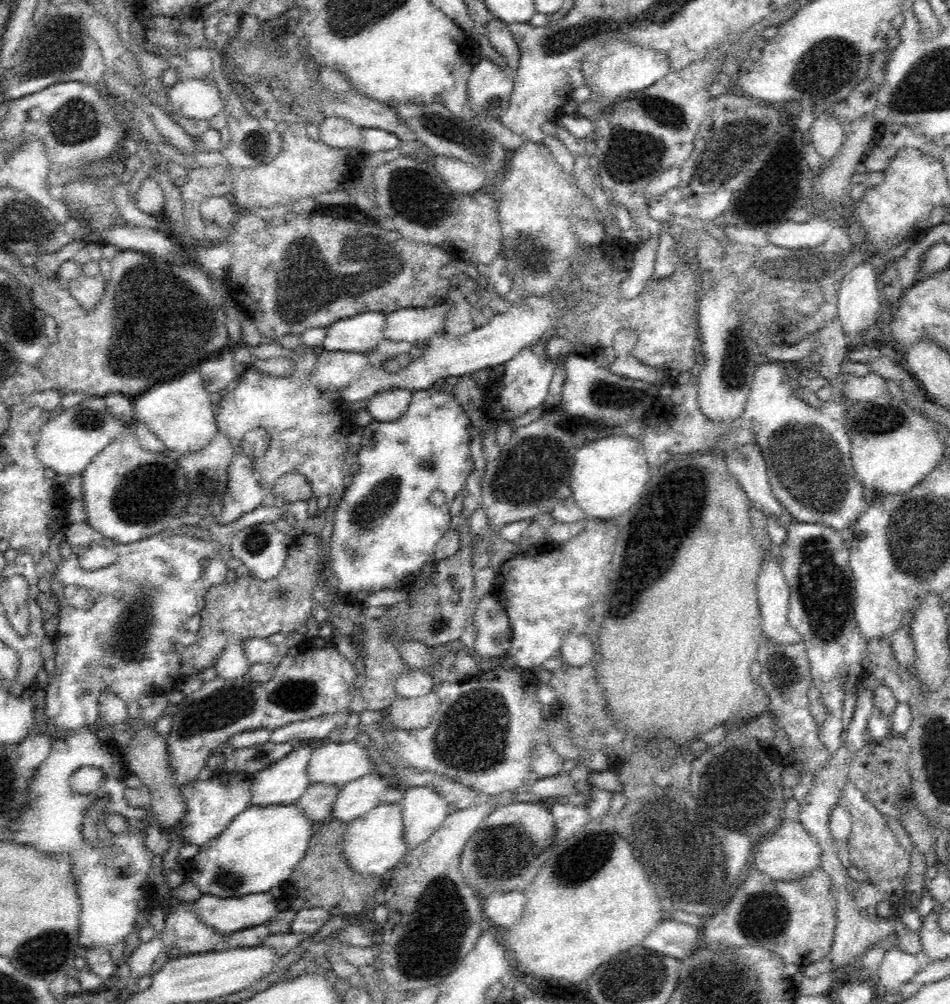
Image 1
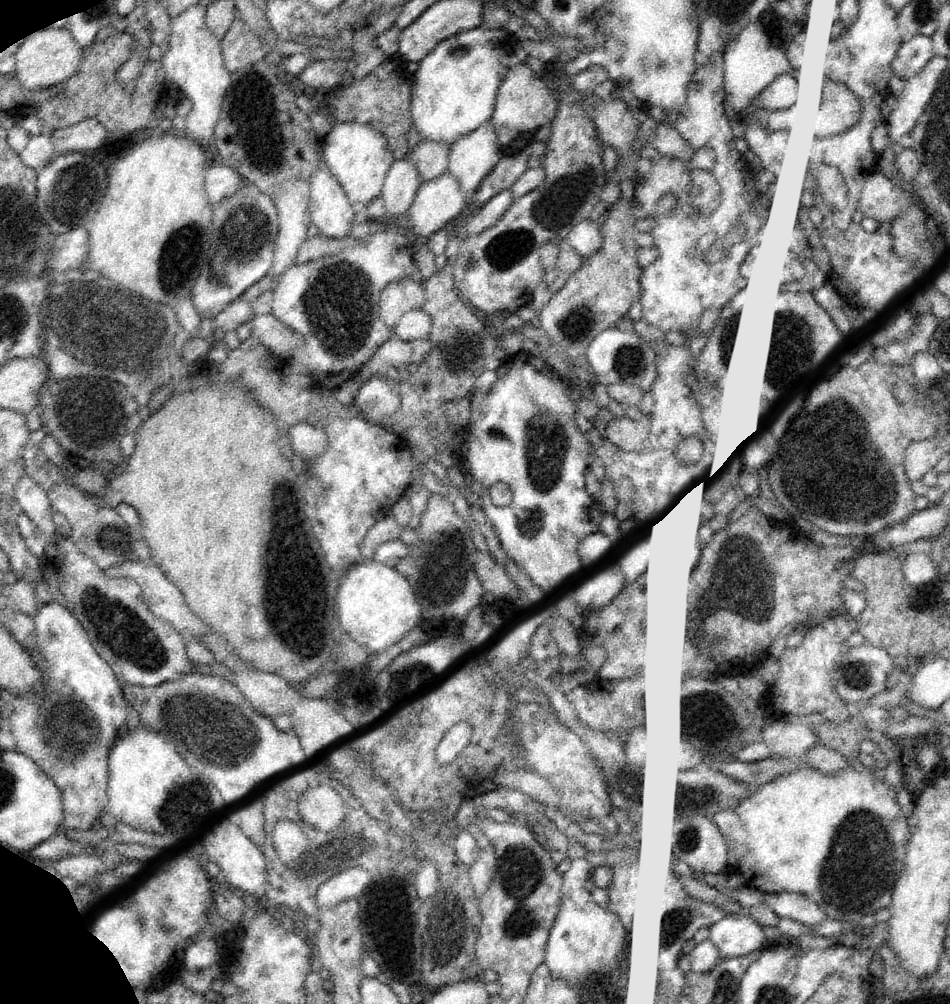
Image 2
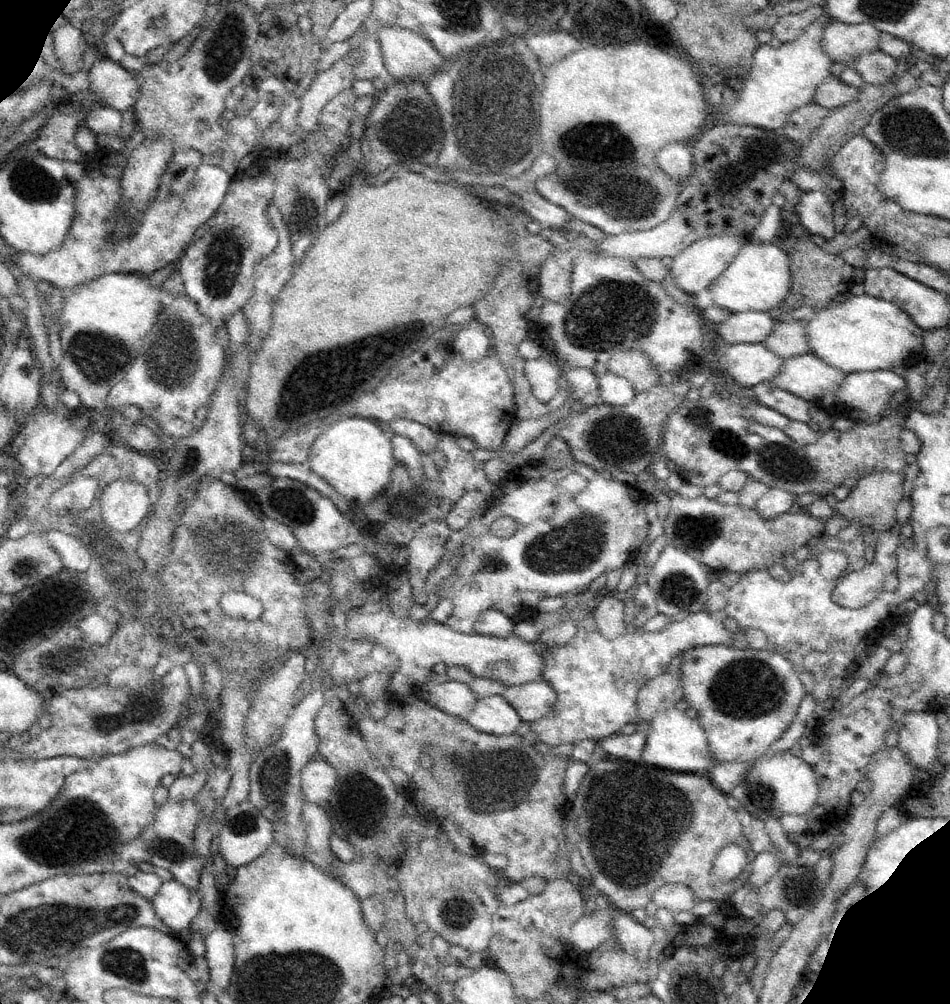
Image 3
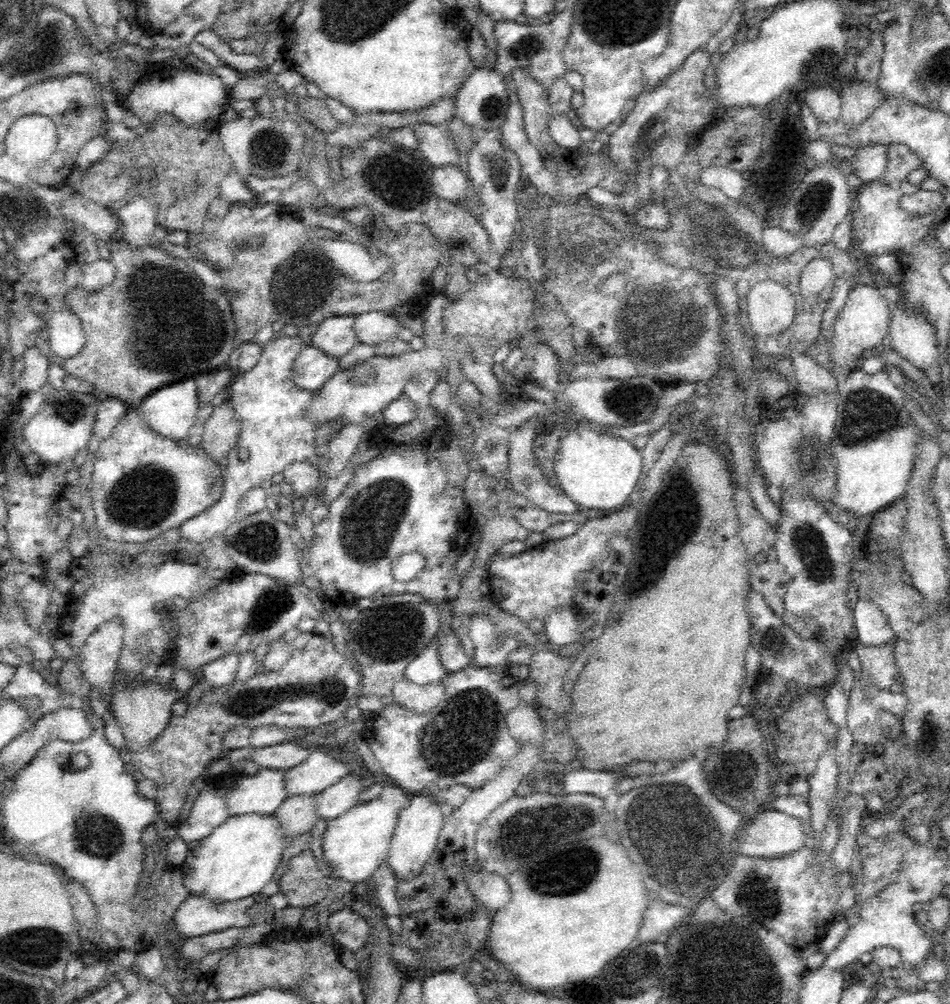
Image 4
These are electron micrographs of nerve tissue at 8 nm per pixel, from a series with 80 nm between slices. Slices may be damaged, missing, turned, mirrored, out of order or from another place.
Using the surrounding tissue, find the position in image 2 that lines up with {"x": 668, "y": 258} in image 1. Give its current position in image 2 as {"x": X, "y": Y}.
{"x": 432, "y": 799}

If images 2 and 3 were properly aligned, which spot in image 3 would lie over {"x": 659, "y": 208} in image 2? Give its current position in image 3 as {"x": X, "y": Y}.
{"x": 826, "y": 555}

